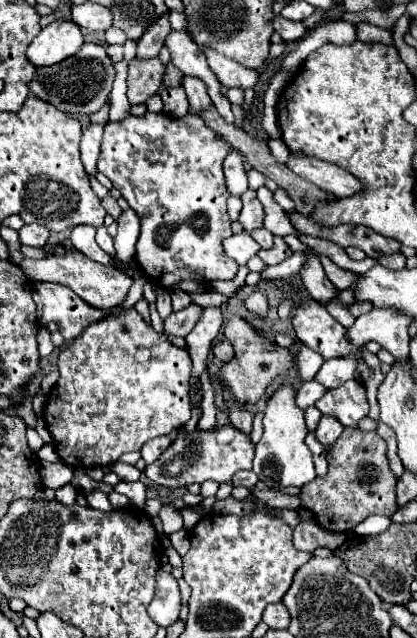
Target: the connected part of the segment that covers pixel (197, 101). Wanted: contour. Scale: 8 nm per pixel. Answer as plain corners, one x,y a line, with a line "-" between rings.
190,76
184,78
182,82
186,94
188,94
188,104
190,104
190,112
192,114
200,114
202,110
212,106
212,100
206,92
206,84
202,84
202,80
194,80

